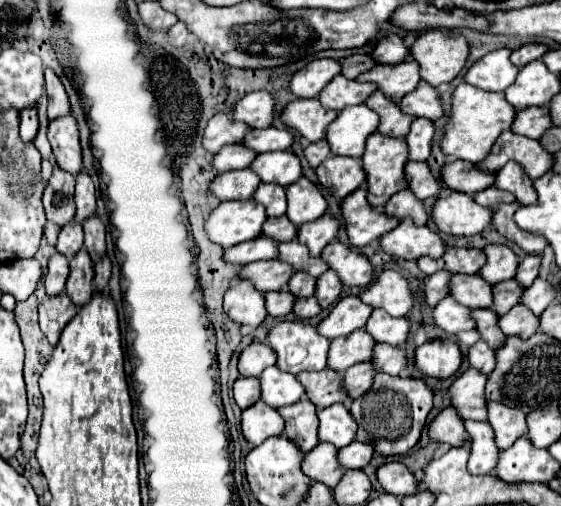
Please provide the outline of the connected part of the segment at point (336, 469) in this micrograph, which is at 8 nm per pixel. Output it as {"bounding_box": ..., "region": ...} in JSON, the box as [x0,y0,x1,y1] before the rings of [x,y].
{"bounding_box":[302,442,344,488],"region":[[[324,442],[324,444],[318,444],[314,450],[310,450],[308,454],[304,454],[304,460],[302,460],[302,472],[312,480],[312,482],[322,482],[326,484],[328,488],[334,488],[344,470],[340,468],[340,464],[336,462],[336,446]]]}

